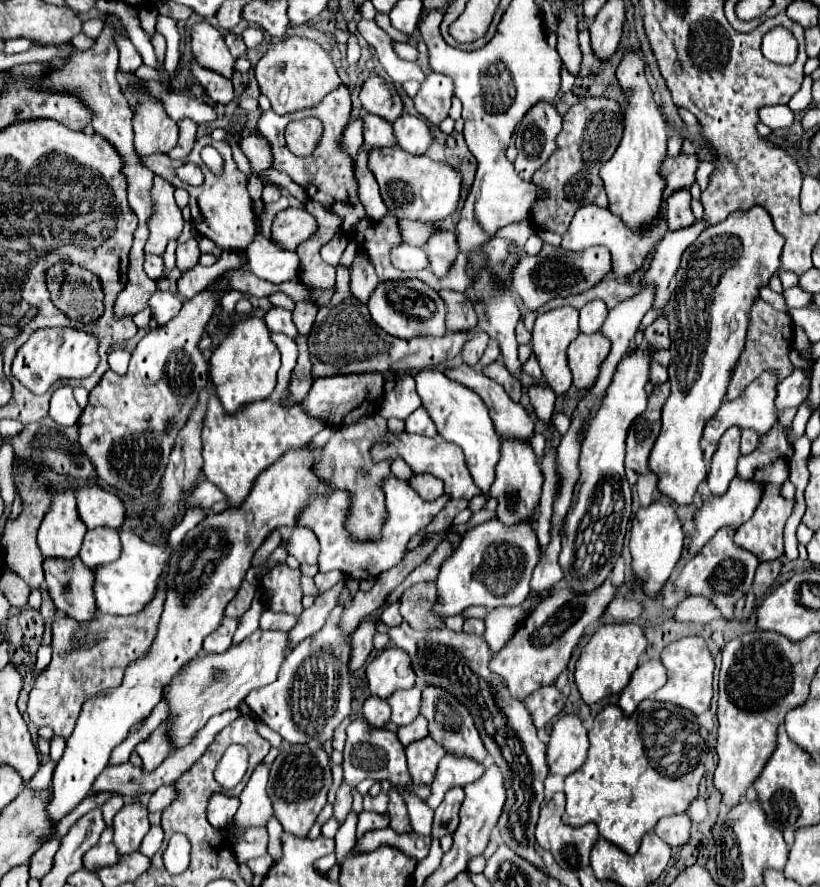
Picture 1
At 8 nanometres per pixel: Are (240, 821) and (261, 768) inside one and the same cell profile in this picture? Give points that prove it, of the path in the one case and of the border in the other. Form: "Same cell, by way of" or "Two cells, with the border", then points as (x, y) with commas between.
Same cell, by way of (257, 796)

